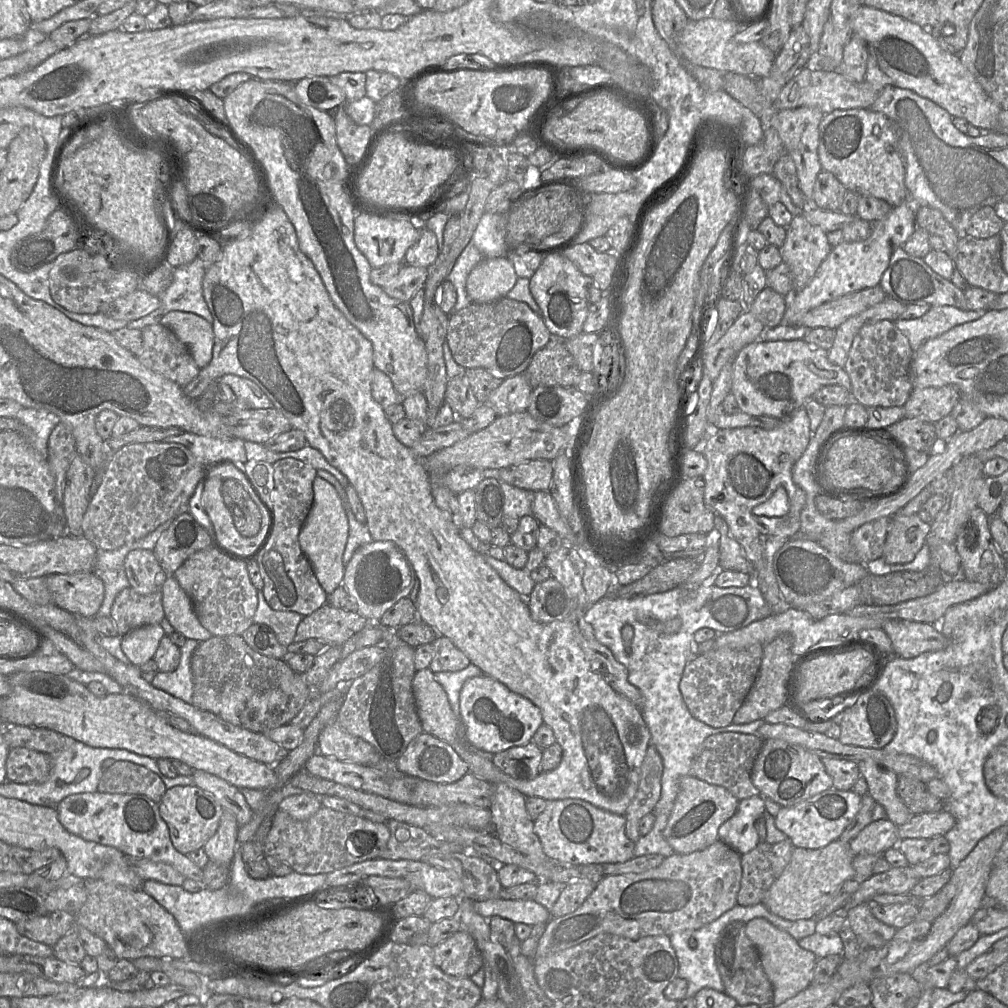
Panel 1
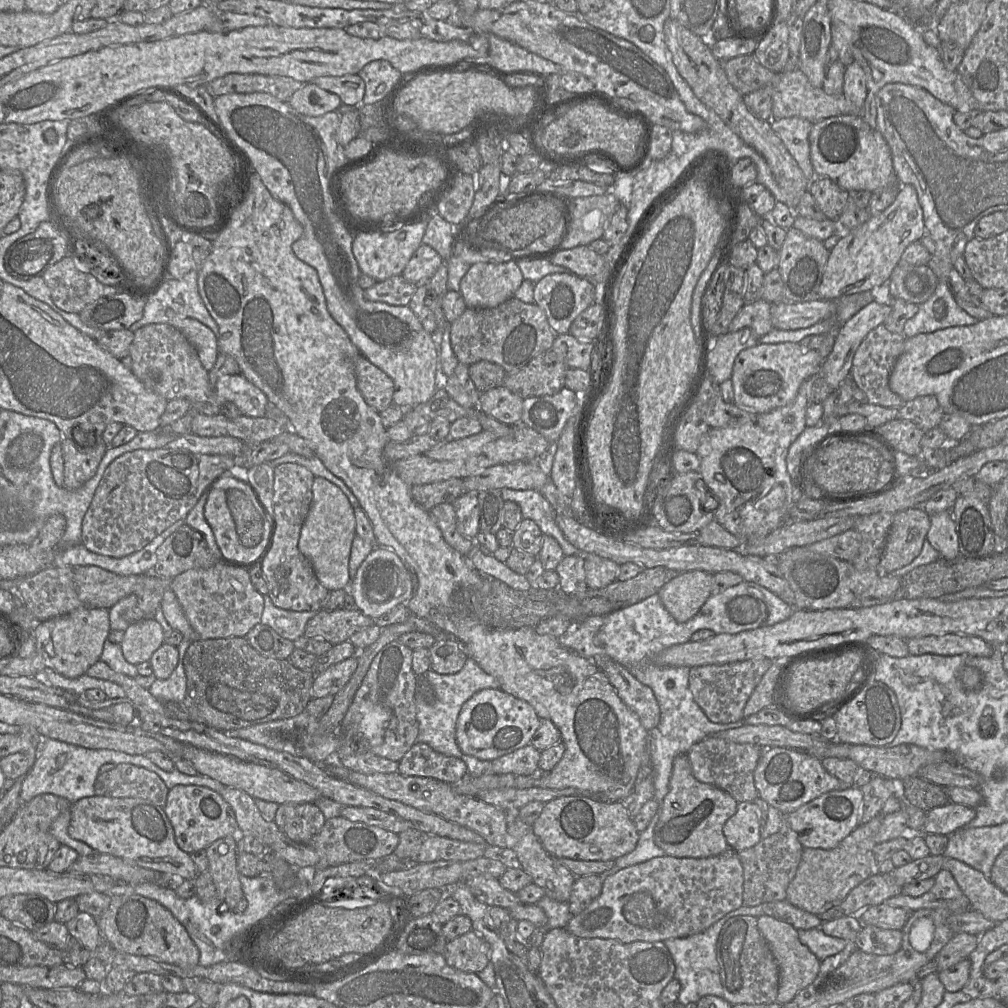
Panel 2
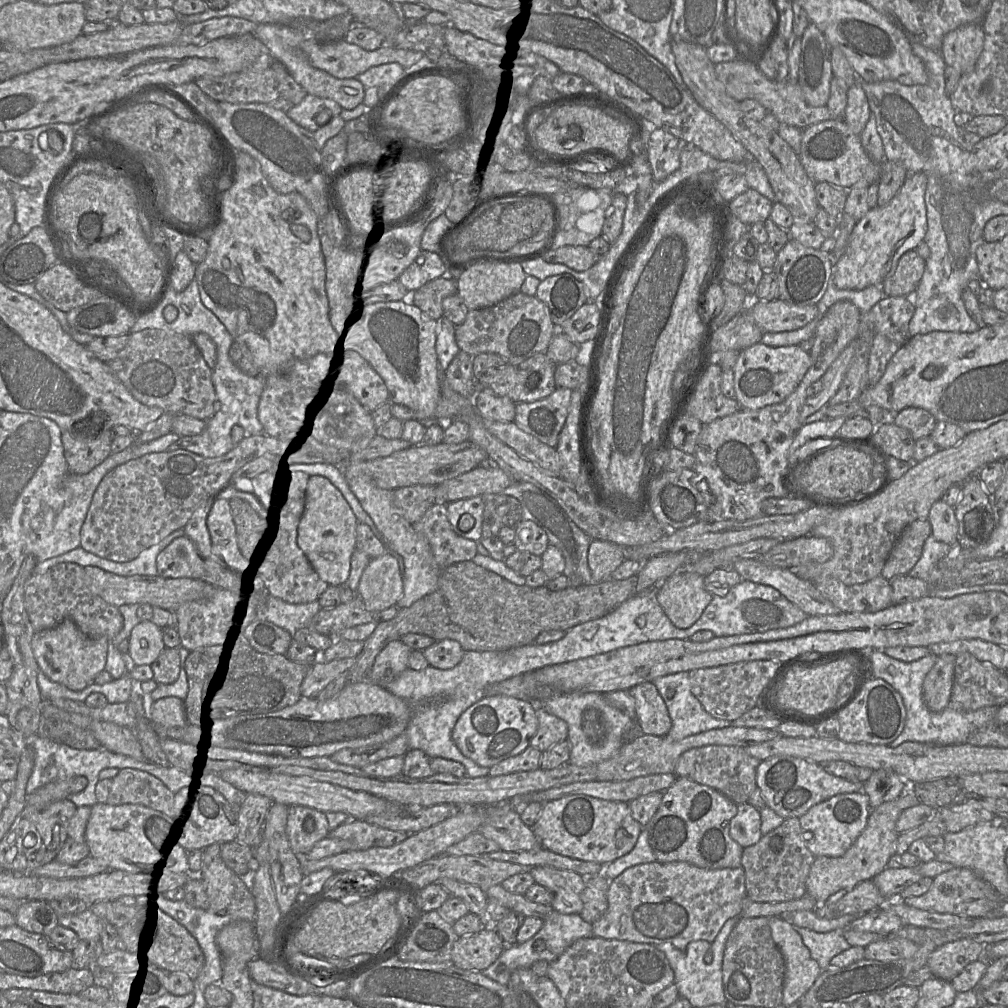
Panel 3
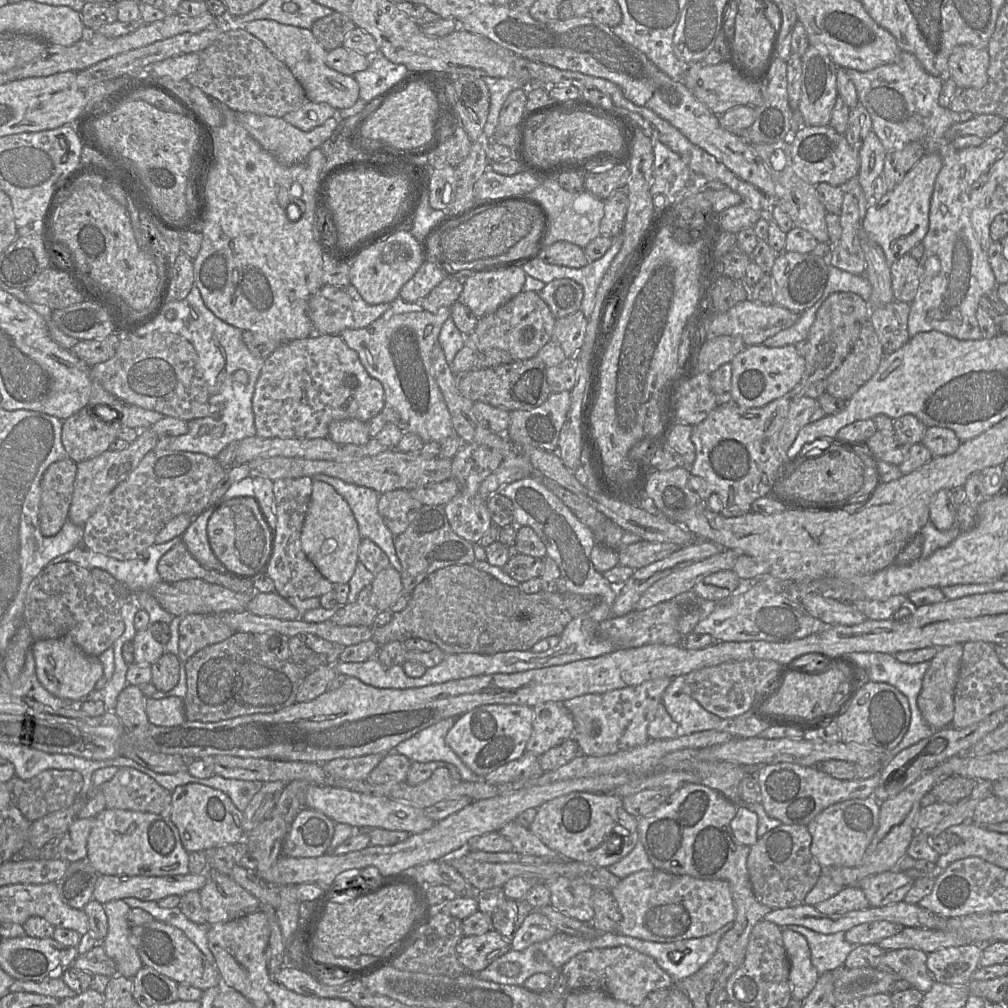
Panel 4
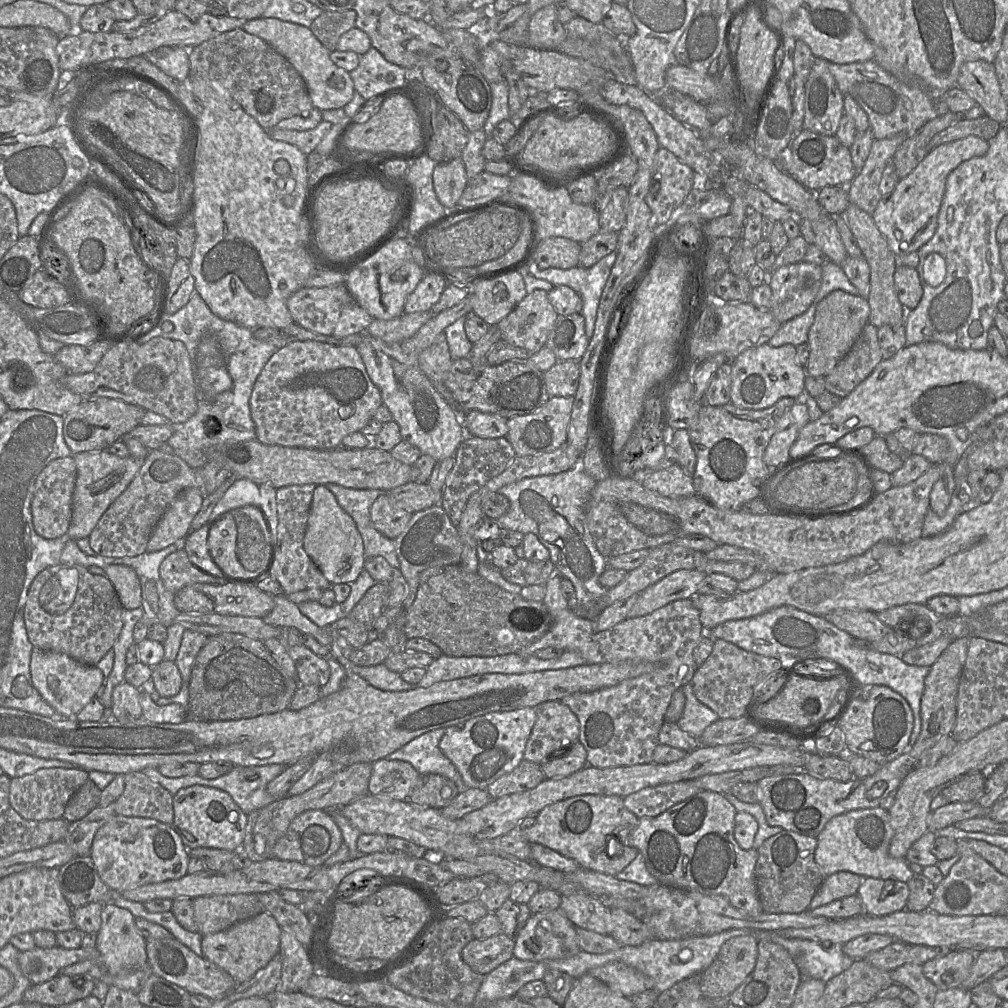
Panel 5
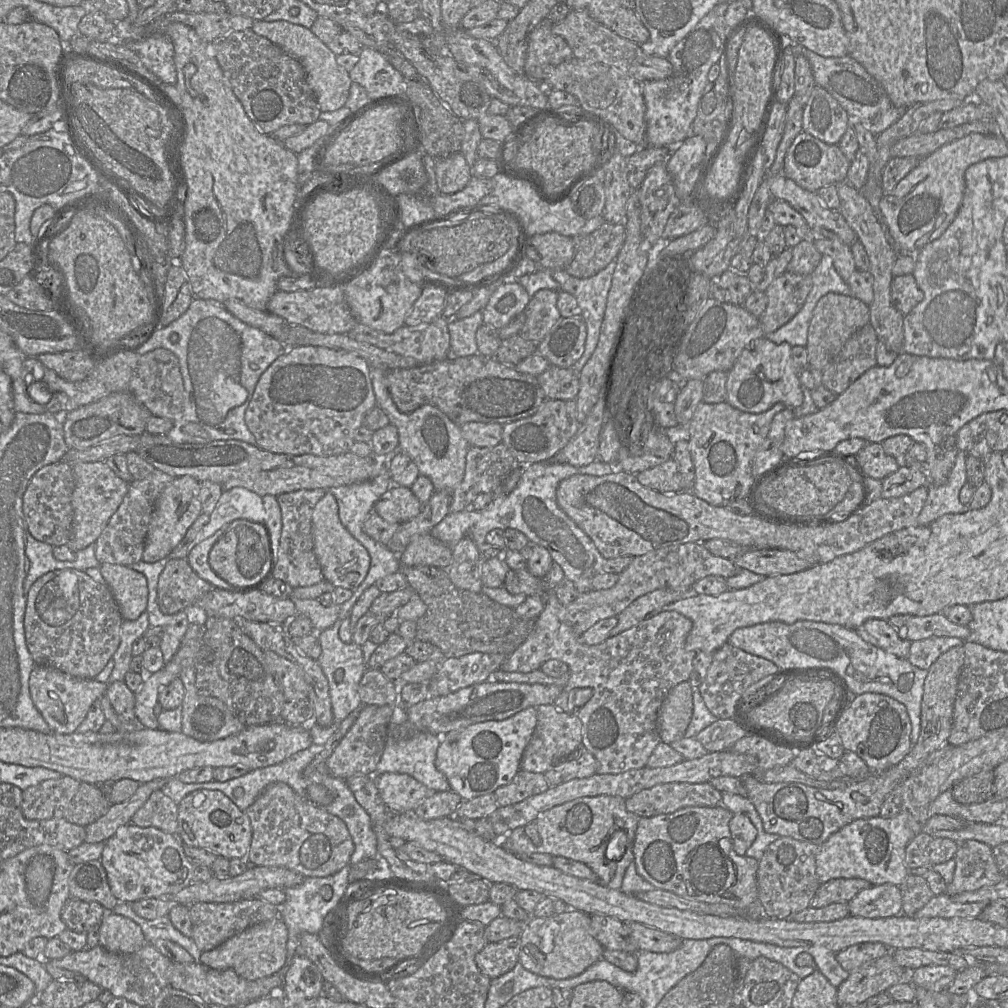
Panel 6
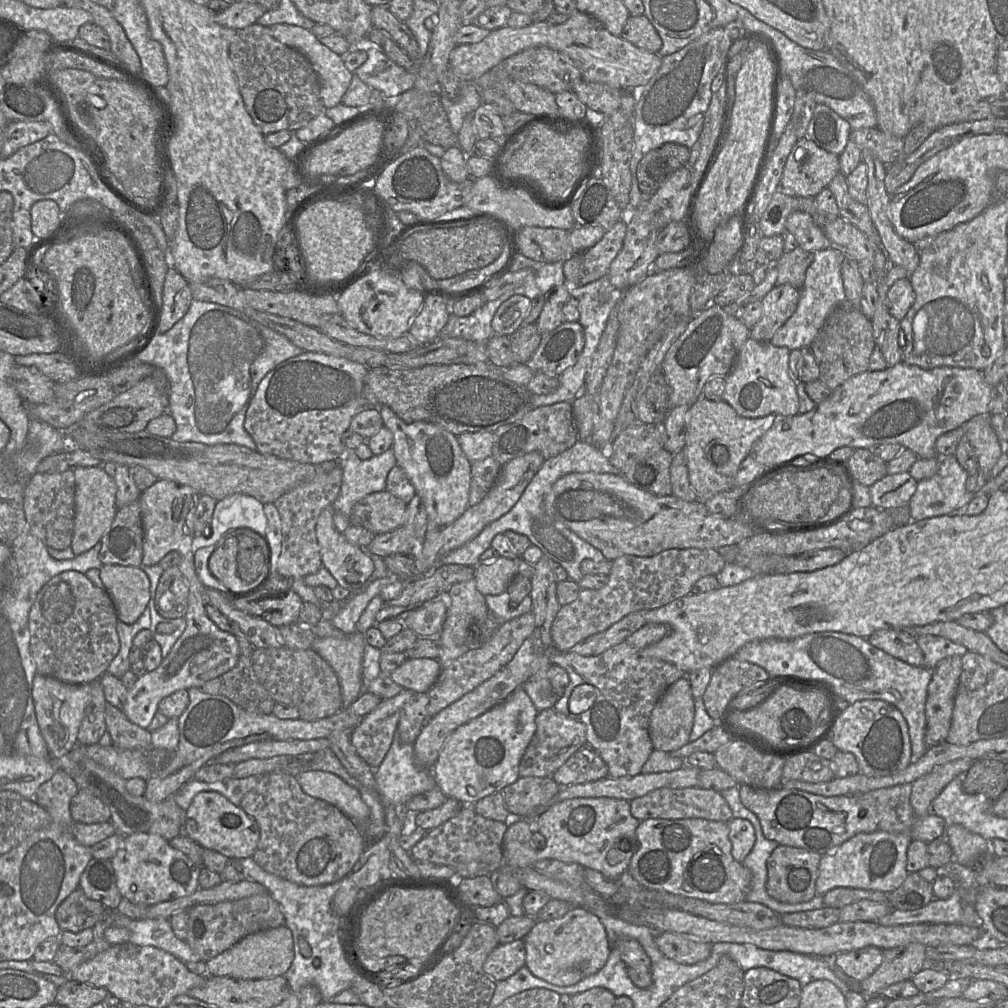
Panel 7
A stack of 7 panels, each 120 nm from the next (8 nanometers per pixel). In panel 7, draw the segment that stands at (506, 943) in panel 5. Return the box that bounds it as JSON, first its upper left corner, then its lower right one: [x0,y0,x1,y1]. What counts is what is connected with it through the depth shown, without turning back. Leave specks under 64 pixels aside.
[484,939,526,982]

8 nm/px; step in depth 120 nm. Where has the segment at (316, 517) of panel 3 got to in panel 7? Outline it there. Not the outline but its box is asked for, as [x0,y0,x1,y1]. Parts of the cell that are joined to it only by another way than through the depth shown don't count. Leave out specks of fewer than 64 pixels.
[316,505,374,593]

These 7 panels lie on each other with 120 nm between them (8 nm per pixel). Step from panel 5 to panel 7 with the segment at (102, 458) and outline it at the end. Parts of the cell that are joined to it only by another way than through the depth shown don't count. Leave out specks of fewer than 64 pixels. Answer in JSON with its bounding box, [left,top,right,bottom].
[70,466,117,556]

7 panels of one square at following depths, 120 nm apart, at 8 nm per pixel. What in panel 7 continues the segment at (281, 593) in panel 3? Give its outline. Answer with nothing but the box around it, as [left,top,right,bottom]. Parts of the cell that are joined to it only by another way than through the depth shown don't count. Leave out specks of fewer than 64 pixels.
[275,465,343,579]

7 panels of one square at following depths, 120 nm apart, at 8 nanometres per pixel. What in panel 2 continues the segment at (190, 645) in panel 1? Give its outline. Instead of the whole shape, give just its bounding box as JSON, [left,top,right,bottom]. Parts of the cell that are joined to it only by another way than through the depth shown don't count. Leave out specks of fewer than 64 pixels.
[149,638,191,703]

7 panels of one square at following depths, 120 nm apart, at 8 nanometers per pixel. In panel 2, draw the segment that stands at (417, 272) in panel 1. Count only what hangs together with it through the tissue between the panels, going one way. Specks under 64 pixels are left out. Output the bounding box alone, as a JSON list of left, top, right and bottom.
[364,274,417,306]

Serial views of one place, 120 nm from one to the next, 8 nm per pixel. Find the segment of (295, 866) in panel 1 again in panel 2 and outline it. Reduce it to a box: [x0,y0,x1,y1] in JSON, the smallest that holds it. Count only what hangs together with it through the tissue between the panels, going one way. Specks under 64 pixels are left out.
[309,816,399,869]

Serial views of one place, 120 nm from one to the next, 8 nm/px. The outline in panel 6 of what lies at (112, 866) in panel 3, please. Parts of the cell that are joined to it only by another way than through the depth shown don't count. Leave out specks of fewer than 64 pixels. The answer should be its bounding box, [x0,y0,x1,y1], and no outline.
[101,825,194,903]

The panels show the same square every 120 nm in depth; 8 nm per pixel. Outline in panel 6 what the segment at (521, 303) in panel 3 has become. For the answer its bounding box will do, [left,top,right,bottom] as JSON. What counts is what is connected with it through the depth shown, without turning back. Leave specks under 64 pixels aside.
[519,289,561,344]

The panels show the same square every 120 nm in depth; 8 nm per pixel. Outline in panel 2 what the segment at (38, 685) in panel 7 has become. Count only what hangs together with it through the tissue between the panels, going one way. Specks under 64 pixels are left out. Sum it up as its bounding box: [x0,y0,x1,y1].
[36,606,110,678]

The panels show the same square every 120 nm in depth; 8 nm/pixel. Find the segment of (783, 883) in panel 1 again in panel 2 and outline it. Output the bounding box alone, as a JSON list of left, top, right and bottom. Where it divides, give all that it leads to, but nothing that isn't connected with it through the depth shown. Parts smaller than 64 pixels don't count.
[786,814,883,915]

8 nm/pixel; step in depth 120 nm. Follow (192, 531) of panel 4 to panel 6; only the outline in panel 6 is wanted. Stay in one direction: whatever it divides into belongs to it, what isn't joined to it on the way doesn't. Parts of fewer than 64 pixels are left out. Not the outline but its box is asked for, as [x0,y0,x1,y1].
[187,524,228,588]

